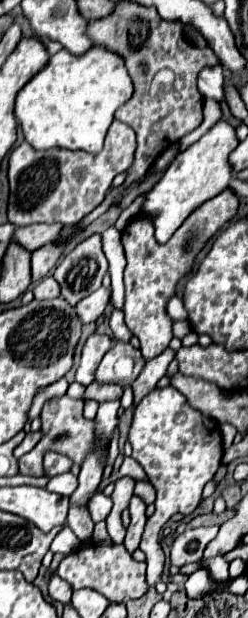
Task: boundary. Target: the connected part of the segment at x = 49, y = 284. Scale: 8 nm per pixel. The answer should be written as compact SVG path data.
M46 277L32 289L32 293L34 299L54 299L60 295L60 285L54 281L54 277Z

